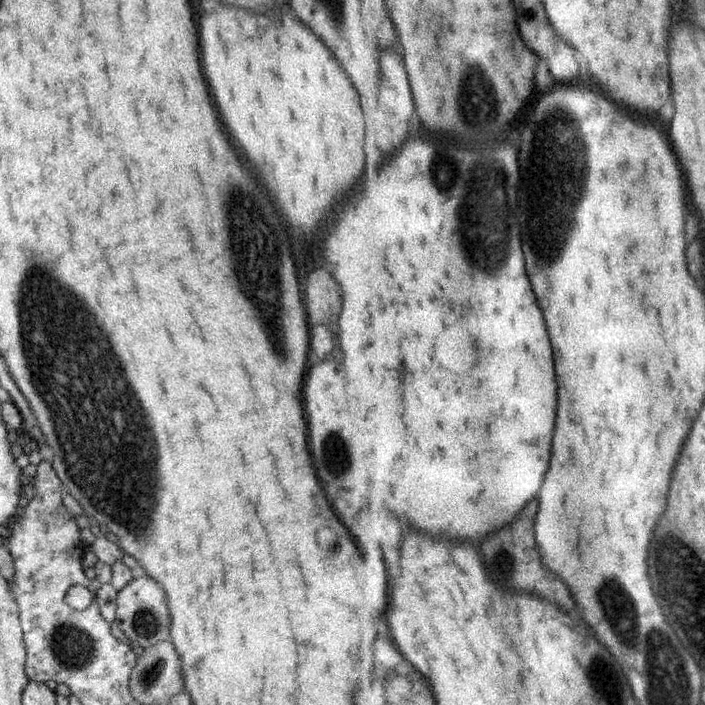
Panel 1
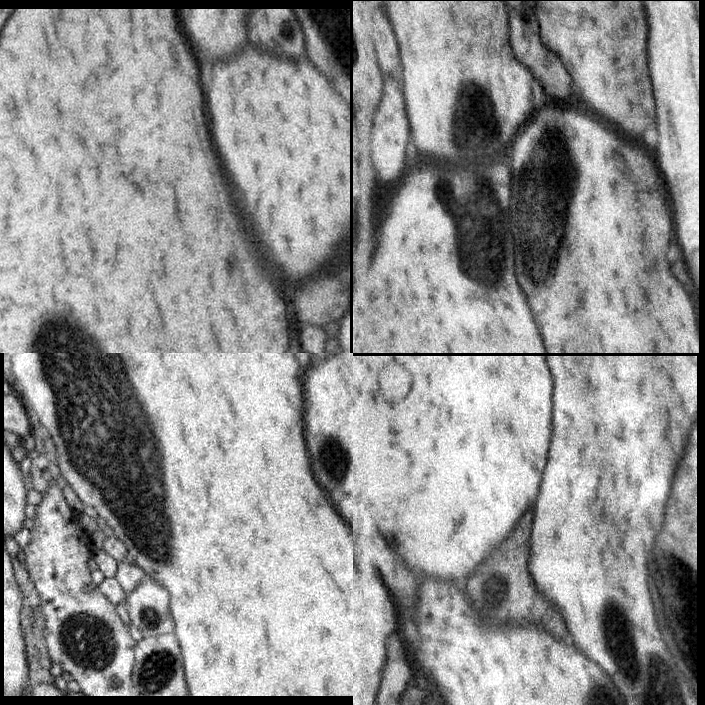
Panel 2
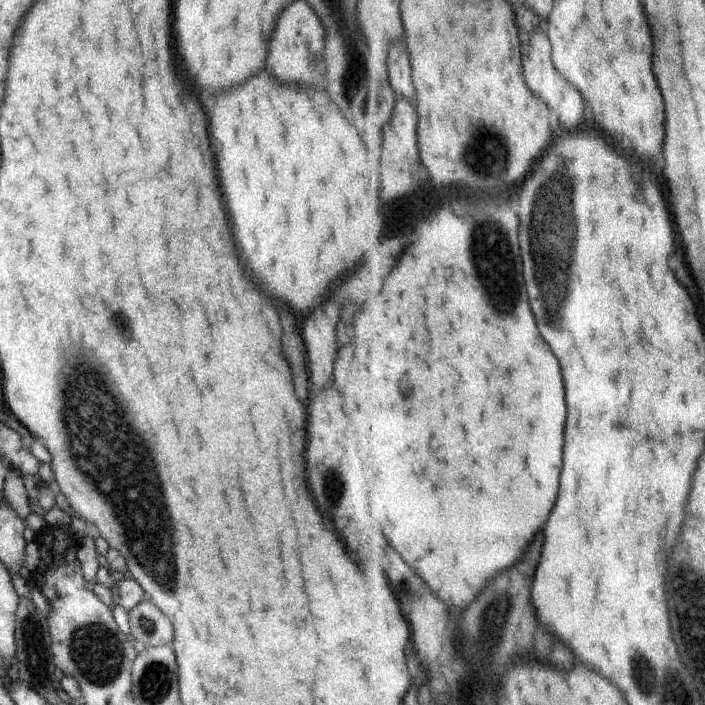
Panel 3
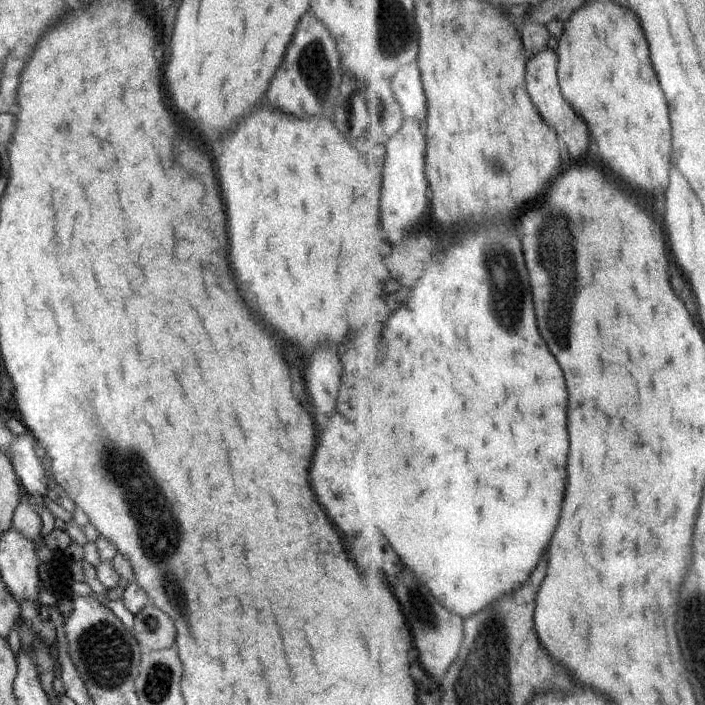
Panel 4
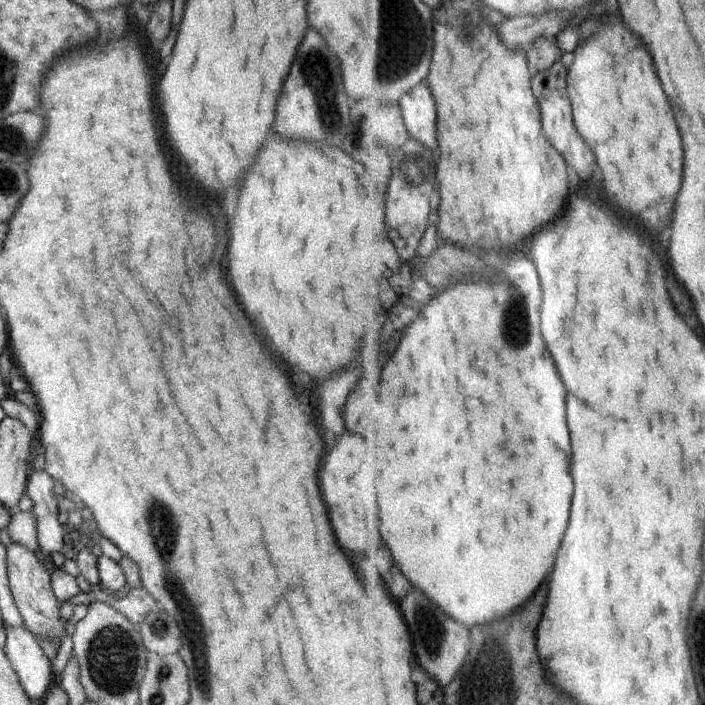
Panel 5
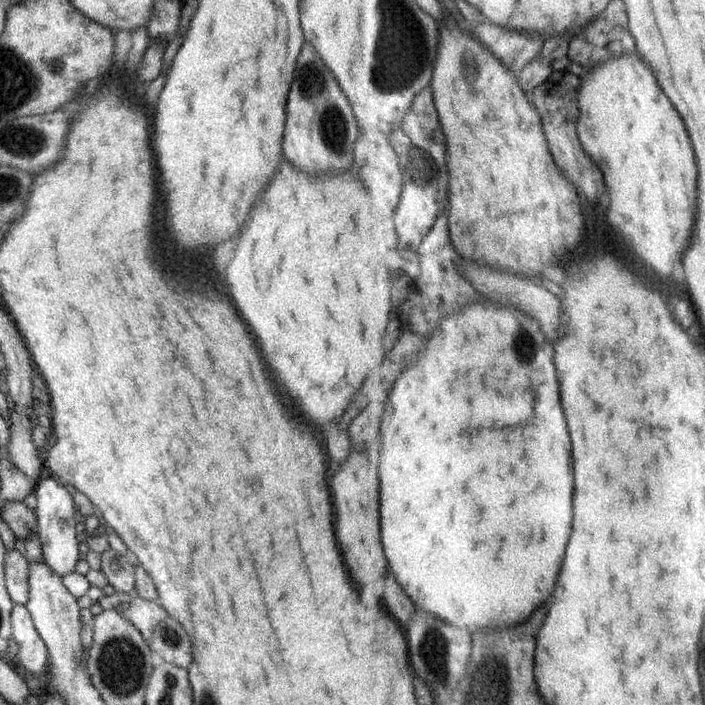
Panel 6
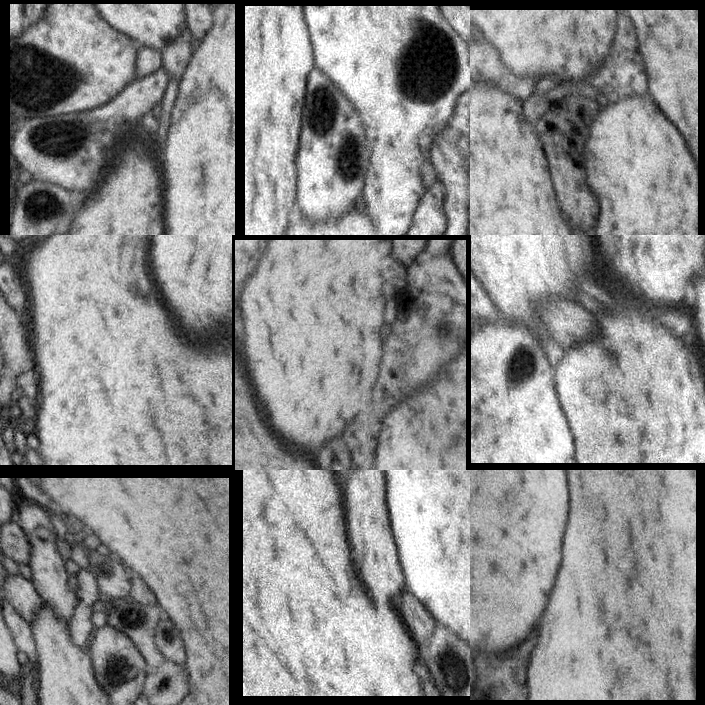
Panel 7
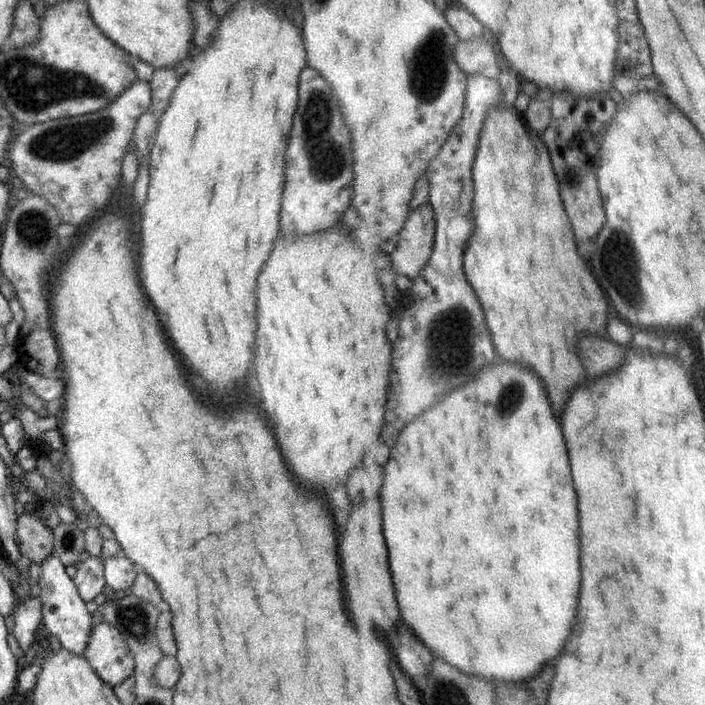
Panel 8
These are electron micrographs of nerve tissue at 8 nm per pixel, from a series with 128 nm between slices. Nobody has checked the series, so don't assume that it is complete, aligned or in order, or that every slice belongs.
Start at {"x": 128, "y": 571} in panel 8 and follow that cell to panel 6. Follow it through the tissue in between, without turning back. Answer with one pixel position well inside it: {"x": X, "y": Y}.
{"x": 120, "y": 574}

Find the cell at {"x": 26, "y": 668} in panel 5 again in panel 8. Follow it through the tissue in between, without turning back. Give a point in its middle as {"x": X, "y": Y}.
{"x": 1, "y": 590}

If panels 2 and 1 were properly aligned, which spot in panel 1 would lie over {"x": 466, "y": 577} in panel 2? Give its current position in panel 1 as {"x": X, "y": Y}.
{"x": 471, "y": 573}

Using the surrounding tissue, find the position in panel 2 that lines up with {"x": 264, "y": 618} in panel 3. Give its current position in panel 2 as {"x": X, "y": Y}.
{"x": 268, "y": 609}

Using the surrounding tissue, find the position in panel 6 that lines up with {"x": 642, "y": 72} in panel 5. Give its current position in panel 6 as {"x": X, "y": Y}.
{"x": 639, "y": 70}

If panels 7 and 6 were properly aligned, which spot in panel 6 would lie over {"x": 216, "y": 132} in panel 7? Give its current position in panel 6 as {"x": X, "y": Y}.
{"x": 207, "y": 125}

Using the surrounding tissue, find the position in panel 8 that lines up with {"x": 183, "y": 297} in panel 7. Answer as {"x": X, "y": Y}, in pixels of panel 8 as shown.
{"x": 182, "y": 299}

